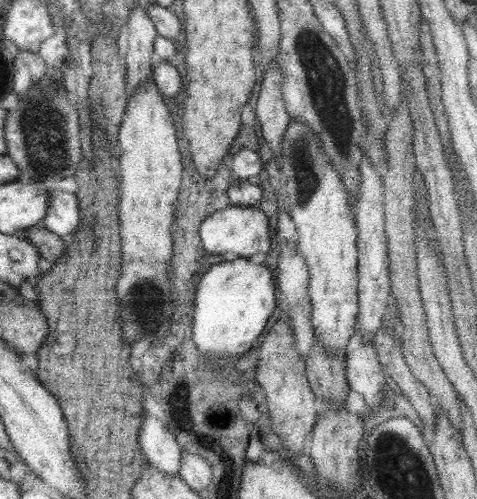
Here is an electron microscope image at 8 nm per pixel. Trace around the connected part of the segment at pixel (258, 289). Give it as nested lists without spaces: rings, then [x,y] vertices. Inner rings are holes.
[[[227,257],[215,266],[211,266],[203,273],[194,292],[191,334],[197,350],[200,353],[215,352],[215,354],[237,356],[237,358],[247,352],[253,346],[253,342],[256,342],[257,336],[261,335],[271,312],[275,310],[275,288],[271,270],[263,262],[255,264],[248,258]]]

